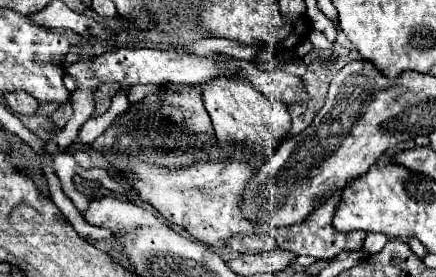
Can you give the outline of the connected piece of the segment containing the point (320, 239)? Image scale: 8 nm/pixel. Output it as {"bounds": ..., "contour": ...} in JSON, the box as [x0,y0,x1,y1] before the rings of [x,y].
{"bounds":[276,190,364,260],"contour":[[[334,190],[330,196],[326,196],[320,206],[300,224],[292,224],[292,226],[282,226],[276,228],[276,240],[280,244],[282,250],[292,250],[294,254],[304,254],[304,256],[314,256],[316,260],[332,260],[338,252],[342,250],[360,250],[364,246],[364,232],[338,232],[332,226],[332,214],[336,212],[336,206],[340,204],[340,194],[342,190]]]}

